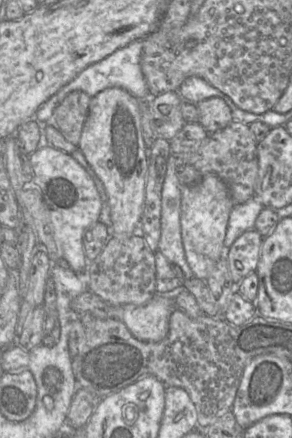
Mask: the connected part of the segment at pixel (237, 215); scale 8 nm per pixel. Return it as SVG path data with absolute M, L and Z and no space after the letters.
M257 197L234 205L229 215L224 240L226 248L229 248L242 233L255 228L255 221L263 208L264 206Z

